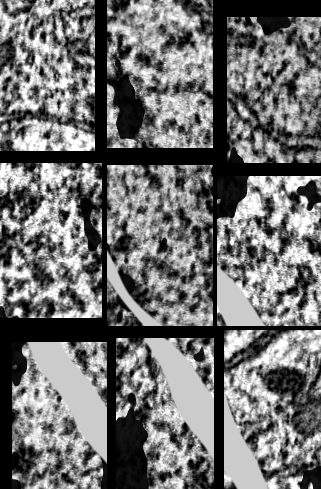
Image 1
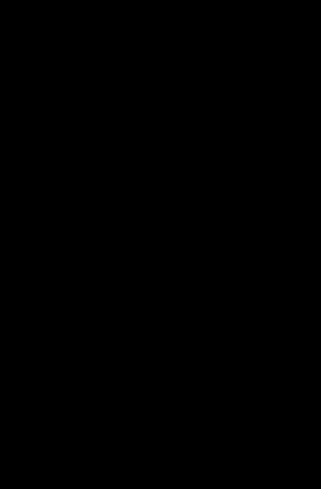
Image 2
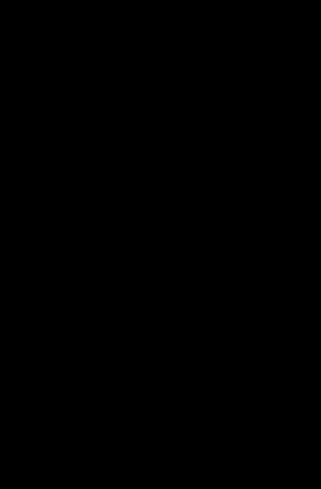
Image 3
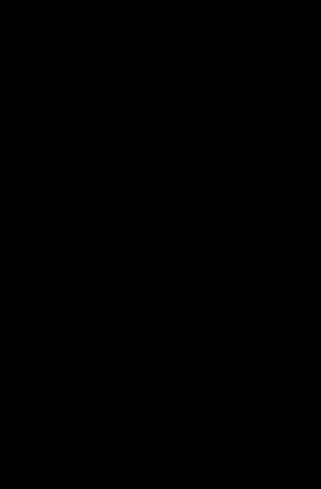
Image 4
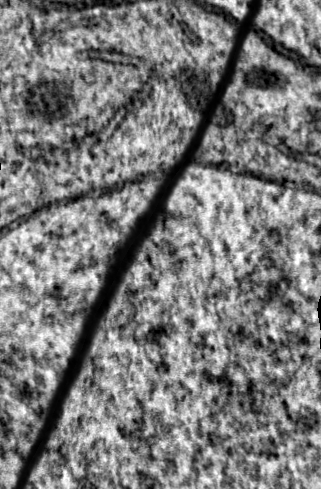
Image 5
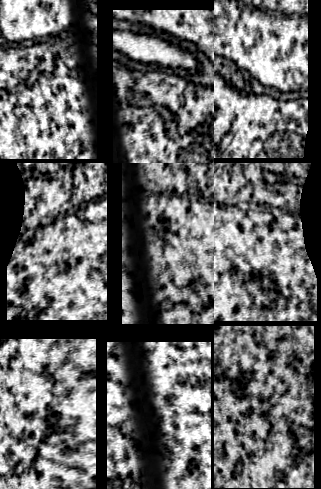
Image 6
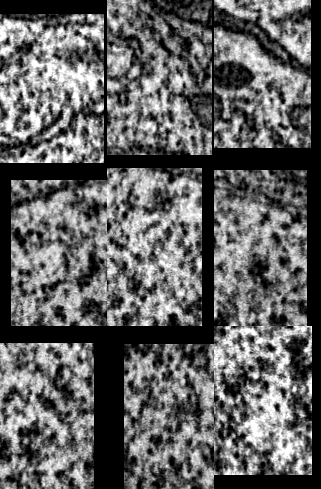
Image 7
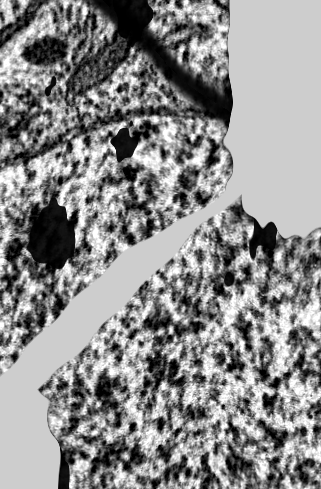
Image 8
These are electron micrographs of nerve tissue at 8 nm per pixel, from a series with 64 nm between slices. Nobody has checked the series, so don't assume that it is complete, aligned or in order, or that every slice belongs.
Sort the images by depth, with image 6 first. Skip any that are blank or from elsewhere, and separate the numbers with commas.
6, 7, 1, 8, 5

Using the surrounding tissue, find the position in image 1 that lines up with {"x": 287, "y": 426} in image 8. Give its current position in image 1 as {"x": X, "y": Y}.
{"x": 129, "y": 268}

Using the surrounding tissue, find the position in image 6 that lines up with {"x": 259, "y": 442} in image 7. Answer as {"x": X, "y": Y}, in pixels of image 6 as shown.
{"x": 273, "y": 475}

